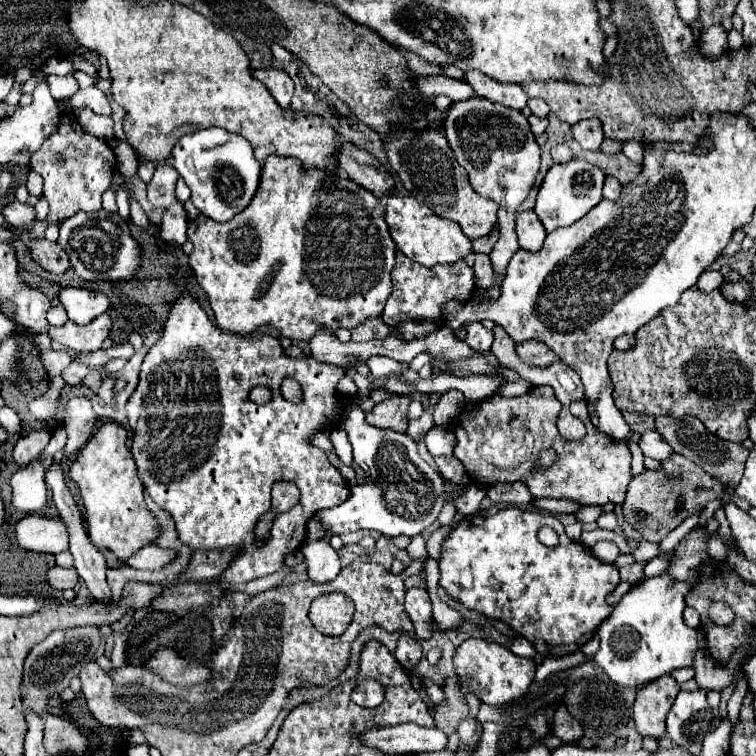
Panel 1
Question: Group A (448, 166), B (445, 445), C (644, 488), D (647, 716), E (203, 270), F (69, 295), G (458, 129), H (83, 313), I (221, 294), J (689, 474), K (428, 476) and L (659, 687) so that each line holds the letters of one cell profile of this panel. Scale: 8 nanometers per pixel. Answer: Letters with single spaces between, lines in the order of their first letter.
A
B
C J
D L
E I
F H
G
K

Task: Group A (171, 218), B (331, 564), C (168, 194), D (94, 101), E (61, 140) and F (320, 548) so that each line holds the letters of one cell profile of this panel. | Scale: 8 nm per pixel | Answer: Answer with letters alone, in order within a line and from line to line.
A
B F
C
D
E

